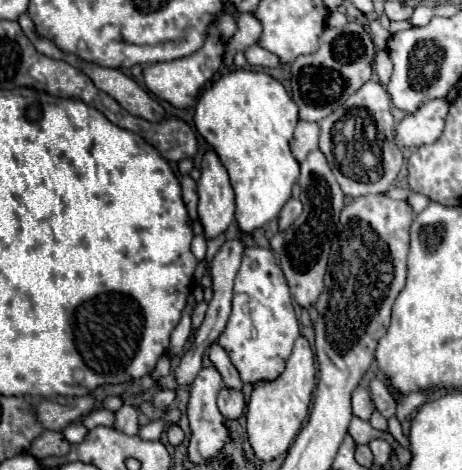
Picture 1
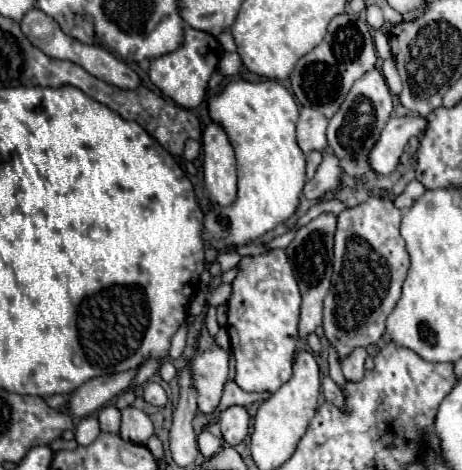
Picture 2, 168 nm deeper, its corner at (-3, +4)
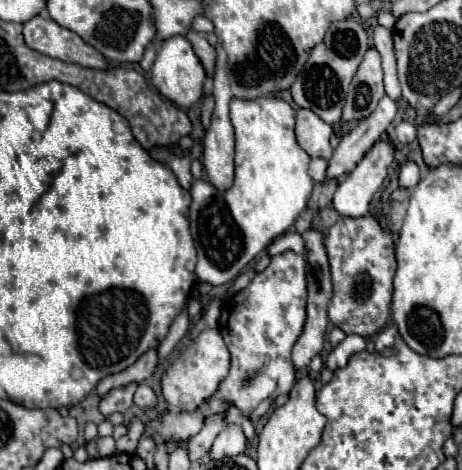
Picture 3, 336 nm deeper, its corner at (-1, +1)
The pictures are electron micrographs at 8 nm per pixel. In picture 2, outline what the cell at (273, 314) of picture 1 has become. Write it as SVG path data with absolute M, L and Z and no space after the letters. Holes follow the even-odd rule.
M267 250L257 256L243 256L237 264L233 292L229 298L227 332L237 358L237 384L247 392L275 392L291 378L291 364L297 344L301 294L291 264L283 250Z

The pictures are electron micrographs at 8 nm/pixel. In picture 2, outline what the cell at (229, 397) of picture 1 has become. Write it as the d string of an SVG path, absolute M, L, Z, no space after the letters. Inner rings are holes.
M229 406L223 412L219 412L219 422L221 422L221 432L223 440L229 446L239 444L249 430L249 414L243 406Z

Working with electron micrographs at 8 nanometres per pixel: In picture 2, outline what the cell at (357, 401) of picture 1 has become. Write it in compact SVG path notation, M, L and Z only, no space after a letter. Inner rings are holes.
M357 348L355 352L351 352L351 356L347 356L347 360L343 360L343 364L341 364L343 376L349 382L361 382L363 380L363 374L365 374L363 362L365 362L365 358L367 358L367 350Z

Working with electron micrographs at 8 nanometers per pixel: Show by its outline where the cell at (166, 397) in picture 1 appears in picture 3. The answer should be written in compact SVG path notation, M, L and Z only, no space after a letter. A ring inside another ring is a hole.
M141 383L141 385L137 387L135 395L133 395L133 403L135 403L137 407L141 407L141 409L145 409L145 407L155 407L155 405L157 405L157 397L155 397L153 389L151 389L147 383Z

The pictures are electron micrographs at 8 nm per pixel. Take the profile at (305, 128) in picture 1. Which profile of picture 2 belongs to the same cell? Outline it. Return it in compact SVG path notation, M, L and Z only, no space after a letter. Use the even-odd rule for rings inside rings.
M301 108L297 120L297 144L309 154L311 150L323 150L327 146L325 138L327 118L315 108Z

